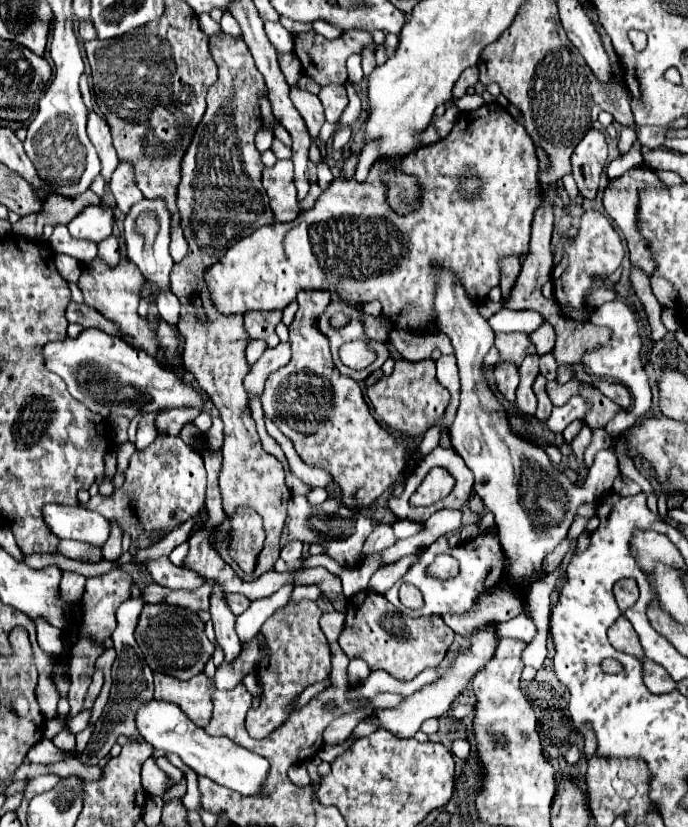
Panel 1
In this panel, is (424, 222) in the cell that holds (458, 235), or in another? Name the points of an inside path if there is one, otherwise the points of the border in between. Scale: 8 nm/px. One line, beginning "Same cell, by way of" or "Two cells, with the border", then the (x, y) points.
Same cell, by way of (442, 220)

